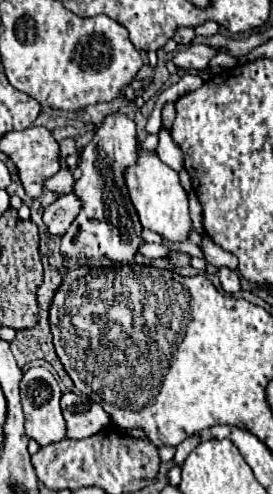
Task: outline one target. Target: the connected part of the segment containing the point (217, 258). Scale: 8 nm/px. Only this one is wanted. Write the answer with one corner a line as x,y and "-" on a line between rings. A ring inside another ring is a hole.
200,233
200,239
202,239
200,249
202,249
202,253
204,253
204,259
206,259
210,265
214,265
214,267
228,267
228,269
232,269
232,271
238,269
238,257
236,257
236,255
232,255
232,253
226,251
226,249
222,249
220,245
216,245
206,233

